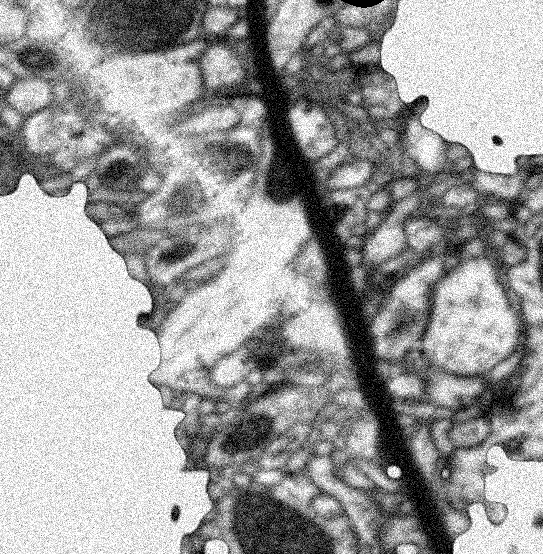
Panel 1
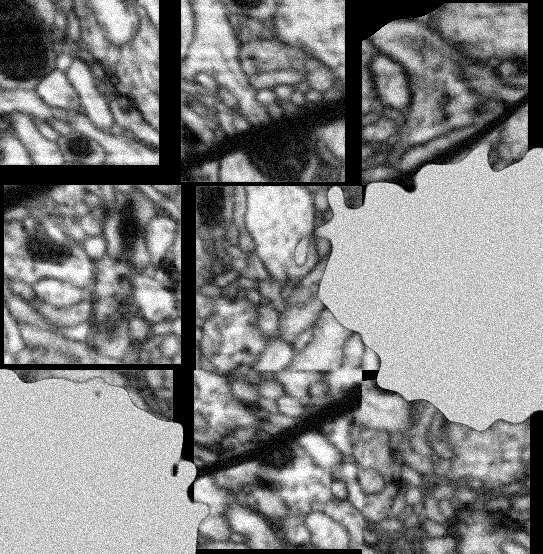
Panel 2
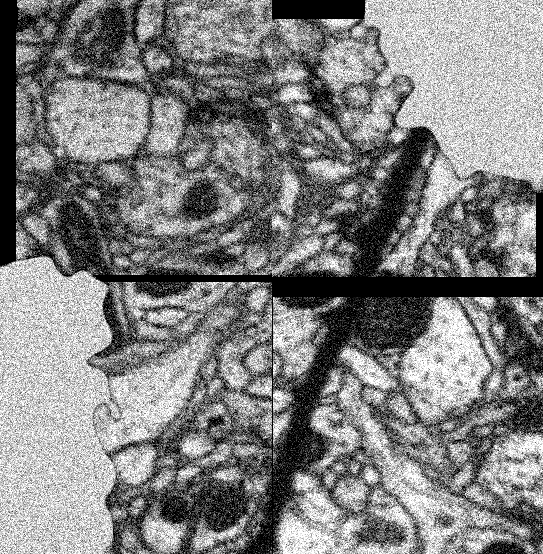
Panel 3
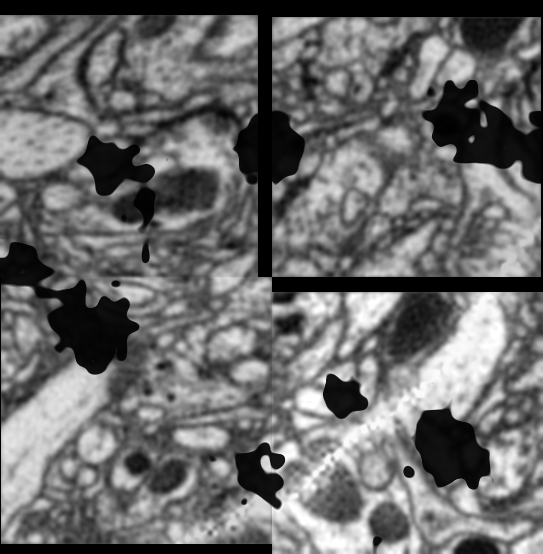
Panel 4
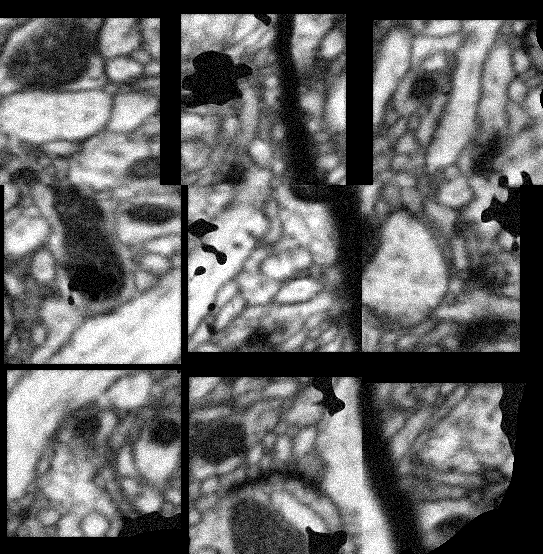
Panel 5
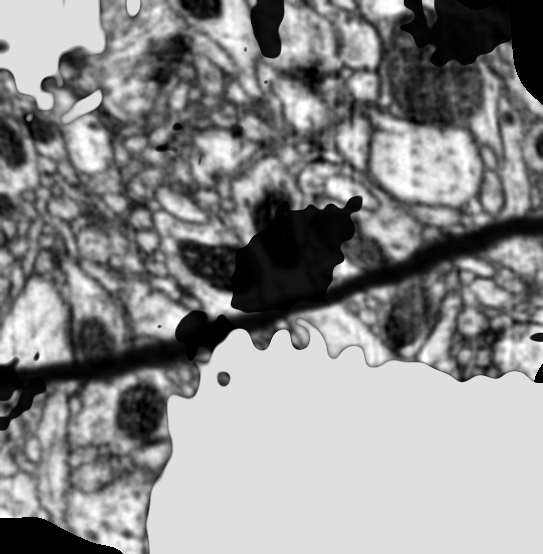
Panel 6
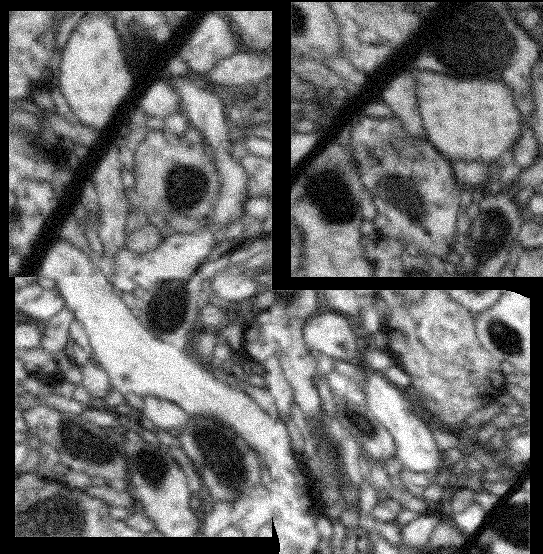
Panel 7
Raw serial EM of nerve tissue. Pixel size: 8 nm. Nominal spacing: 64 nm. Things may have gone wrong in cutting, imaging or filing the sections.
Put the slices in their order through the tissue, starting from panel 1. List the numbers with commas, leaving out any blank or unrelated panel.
1, 6, 7, 5, 3, 2, 4

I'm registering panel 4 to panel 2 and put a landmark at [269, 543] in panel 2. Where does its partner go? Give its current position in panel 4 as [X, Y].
[293, 372]

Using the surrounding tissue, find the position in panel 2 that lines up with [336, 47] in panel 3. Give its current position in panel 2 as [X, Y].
[380, 440]

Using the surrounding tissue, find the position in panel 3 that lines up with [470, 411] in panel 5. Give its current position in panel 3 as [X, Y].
[503, 454]

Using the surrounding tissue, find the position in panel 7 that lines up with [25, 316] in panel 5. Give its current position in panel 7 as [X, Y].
[225, 340]

